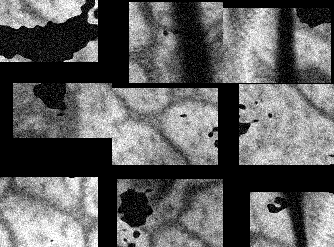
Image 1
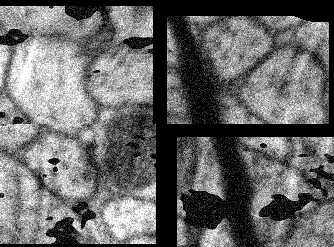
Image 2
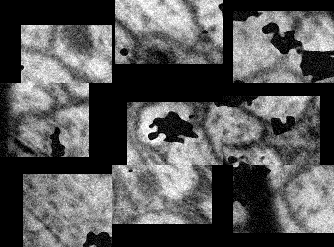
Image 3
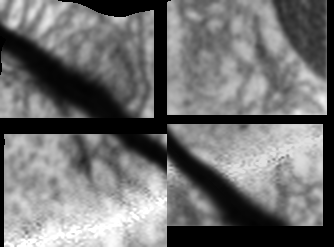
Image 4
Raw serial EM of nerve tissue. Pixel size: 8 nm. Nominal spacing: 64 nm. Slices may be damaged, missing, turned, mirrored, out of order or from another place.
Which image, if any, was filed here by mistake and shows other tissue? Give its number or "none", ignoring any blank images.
4

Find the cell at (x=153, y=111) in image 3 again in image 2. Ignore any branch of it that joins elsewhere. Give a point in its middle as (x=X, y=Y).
(x=125, y=217)

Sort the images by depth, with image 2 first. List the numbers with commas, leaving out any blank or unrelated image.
2, 1, 3

